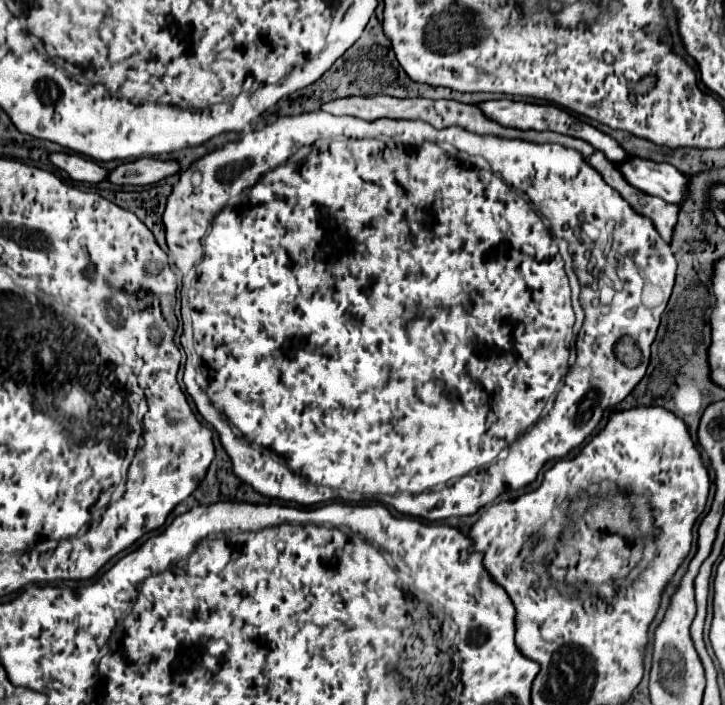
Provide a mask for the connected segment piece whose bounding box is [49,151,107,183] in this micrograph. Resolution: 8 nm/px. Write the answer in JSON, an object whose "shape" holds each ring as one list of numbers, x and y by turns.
{"shape":[[55,151,49,153,49,161,67,171,71,179,75,181,87,181,87,183,99,183,107,177,107,171,103,167,99,167,93,159,85,159,77,153,63,153,63,151]]}

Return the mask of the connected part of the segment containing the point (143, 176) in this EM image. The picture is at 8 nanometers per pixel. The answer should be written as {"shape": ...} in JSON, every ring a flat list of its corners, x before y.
{"shape":[[137,159,131,163,121,163,115,169,111,169,109,181,115,185,149,185,177,171,179,171,179,165,175,161]]}

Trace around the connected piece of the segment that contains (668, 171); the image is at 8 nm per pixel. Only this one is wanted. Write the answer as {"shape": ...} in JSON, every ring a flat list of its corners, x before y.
{"shape":[[627,157,623,163,615,163,627,183,635,189,661,197,669,203,679,203,685,197,687,177,669,163,655,163,651,159]]}

